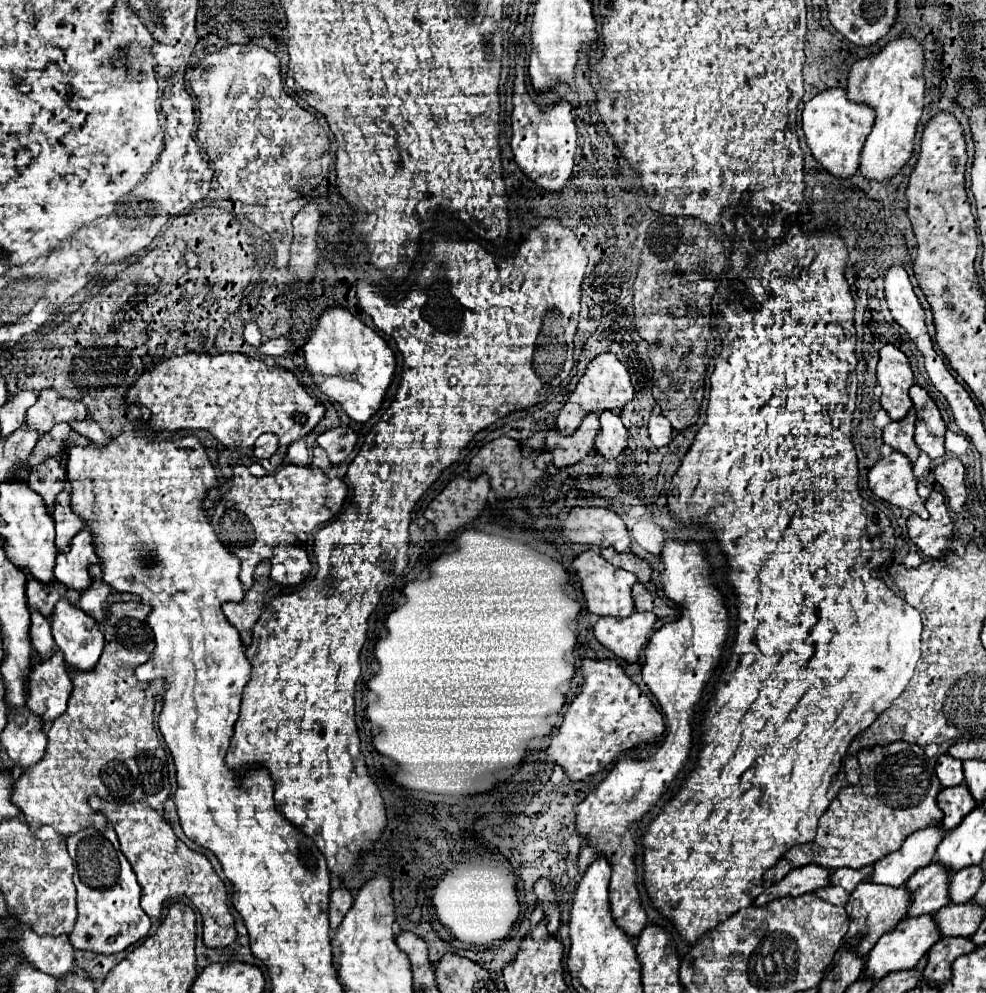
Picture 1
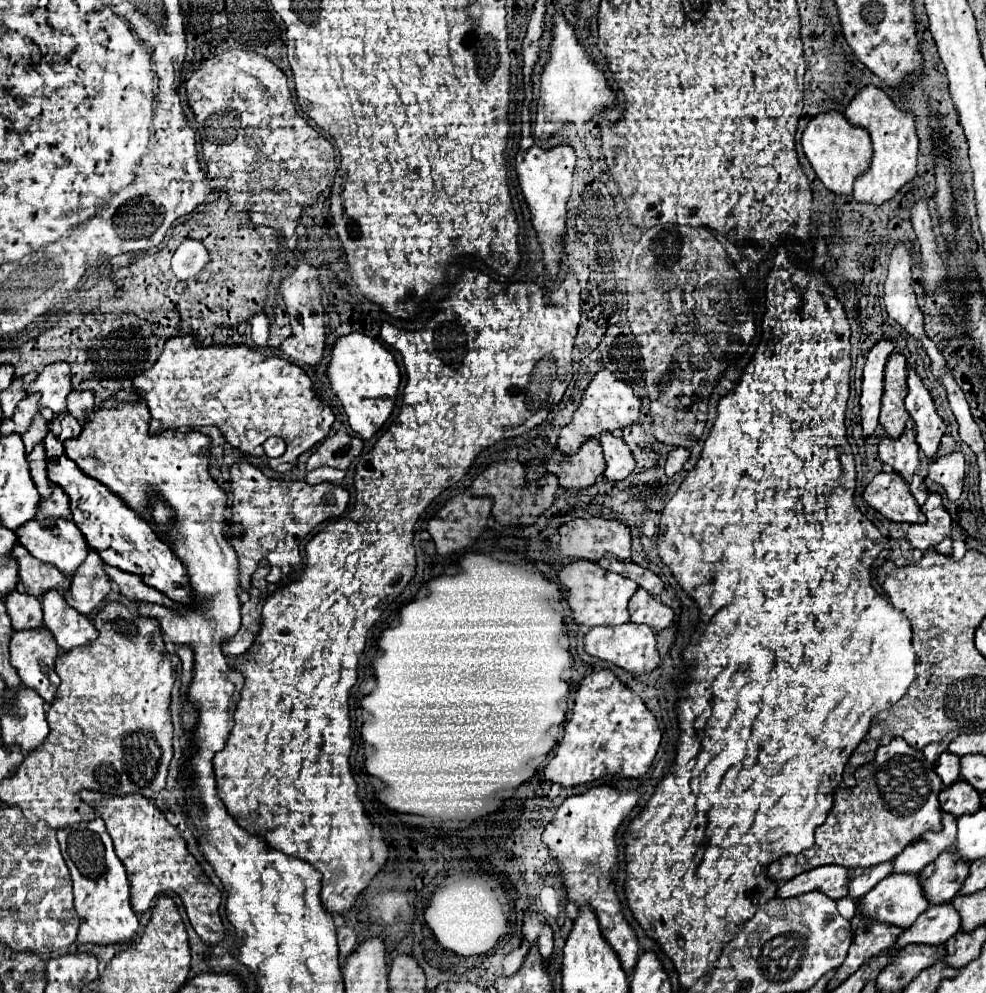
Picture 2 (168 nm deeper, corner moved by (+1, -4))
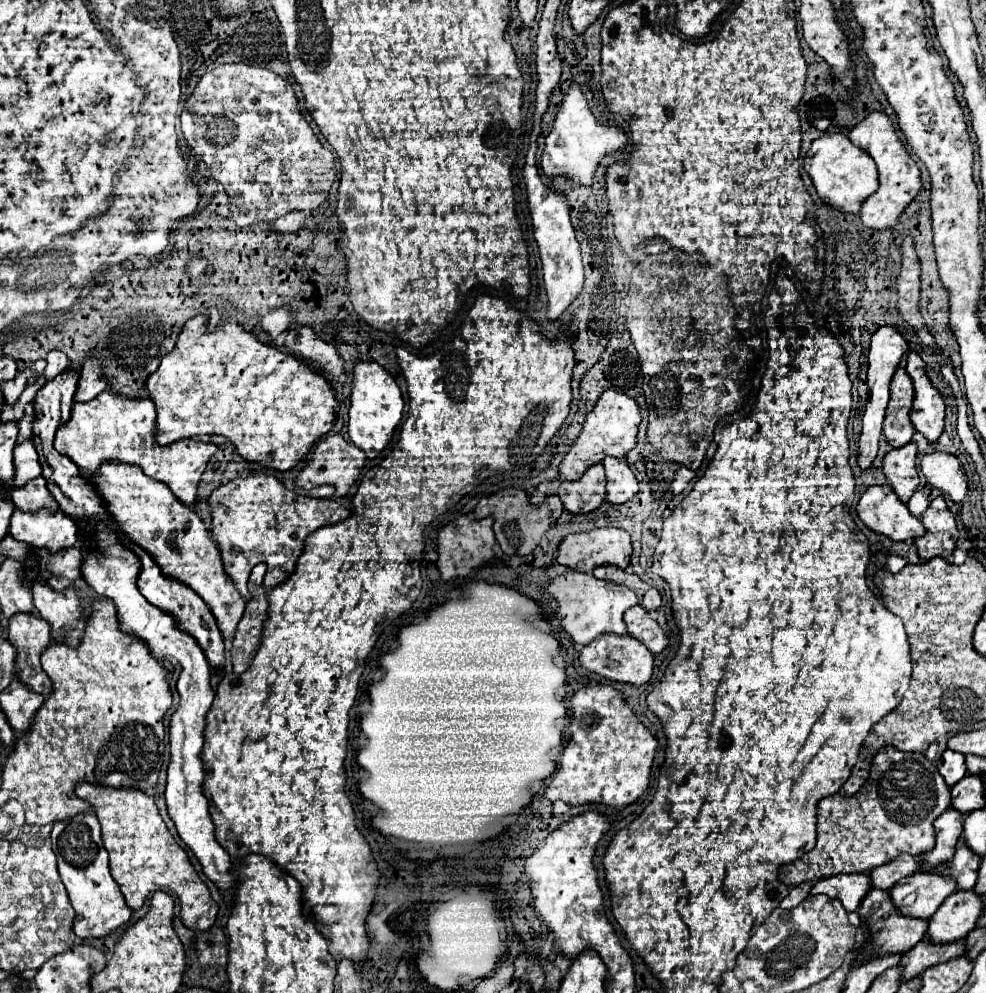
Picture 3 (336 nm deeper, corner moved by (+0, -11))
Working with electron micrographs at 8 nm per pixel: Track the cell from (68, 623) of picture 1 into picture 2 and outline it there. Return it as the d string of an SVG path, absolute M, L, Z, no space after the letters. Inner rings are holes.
M57 589L43 593L41 605L43 623L63 651L71 651L77 645L89 645L97 639L97 629L90 618L69 607Z

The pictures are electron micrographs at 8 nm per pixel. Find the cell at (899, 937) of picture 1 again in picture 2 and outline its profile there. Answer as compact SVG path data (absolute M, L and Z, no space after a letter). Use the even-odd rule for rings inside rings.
M943 903L939 907L931 905L925 913L917 917L917 921L905 929L897 939L897 949L909 945L909 943L921 943L921 945L941 945L947 943L949 937L953 937L961 927L961 917L951 903Z

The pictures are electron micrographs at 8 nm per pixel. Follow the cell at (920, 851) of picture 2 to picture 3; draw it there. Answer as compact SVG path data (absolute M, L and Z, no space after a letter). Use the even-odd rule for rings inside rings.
M948 808L934 824L940 824L940 830L936 832L936 846L928 854L920 854L920 866L924 872L952 860L954 848L962 836L962 814L958 814L954 808Z

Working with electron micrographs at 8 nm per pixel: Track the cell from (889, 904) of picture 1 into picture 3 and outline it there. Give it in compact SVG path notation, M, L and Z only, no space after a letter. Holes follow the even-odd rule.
M916 872L896 882L888 890L888 894L894 908L902 916L928 920L940 908L944 898L948 898L948 894L952 894L954 890L956 882L950 876L946 878L942 874Z

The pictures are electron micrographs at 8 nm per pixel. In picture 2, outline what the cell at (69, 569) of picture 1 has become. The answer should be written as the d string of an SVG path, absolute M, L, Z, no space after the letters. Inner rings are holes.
M47 517L43 521L31 519L27 521L23 527L19 527L15 531L17 541L37 559L45 561L45 563L53 563L55 567L59 567L59 571L71 575L79 563L83 563L85 555L87 555L87 543L83 543L83 535L81 531L75 527L75 523L71 523L71 519L53 519Z

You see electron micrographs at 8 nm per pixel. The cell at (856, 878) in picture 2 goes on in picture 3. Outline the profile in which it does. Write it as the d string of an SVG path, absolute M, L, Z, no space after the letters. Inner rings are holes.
M900 854L900 858L876 868L870 872L870 880L872 880L872 888L882 888L888 890L890 886L894 886L898 880L906 878L908 874L916 872L916 866L920 866L920 858L918 856L908 856L908 854Z

